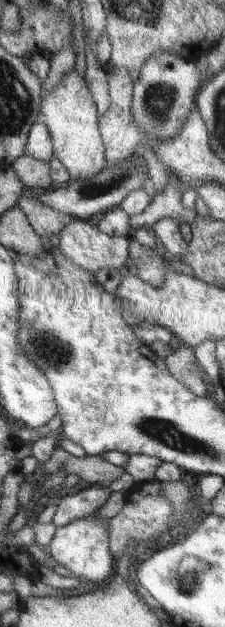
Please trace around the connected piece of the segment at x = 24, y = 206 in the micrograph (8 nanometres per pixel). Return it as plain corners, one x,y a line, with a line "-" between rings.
34,194
24,196
18,202
17,206
24,211
30,226
42,237
53,237
55,239
63,226
66,226
72,220
69,214
43,206
38,199
34,199

